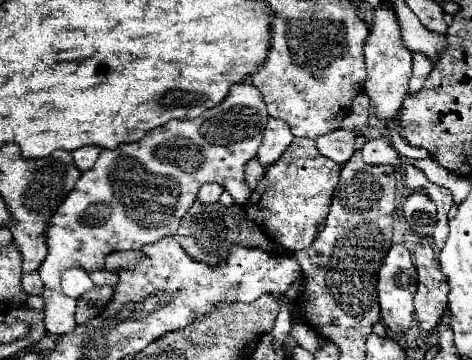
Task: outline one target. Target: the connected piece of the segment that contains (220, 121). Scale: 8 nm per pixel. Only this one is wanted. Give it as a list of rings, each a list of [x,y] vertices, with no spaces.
[[[252,83],[234,85],[228,97],[202,113],[196,119],[186,121],[170,121],[162,127],[148,131],[140,141],[120,145],[116,149],[102,149],[96,165],[82,173],[76,187],[70,191],[62,207],[50,219],[50,227],[46,229],[48,237],[48,255],[40,265],[40,277],[44,283],[44,301],[46,301],[46,329],[52,335],[64,335],[74,331],[76,327],[75,311],[77,301],[62,295],[60,289],[60,275],[64,269],[80,267],[80,269],[104,269],[104,257],[112,251],[122,249],[140,249],[146,243],[156,243],[166,235],[174,235],[182,215],[192,207],[198,189],[204,183],[222,183],[224,189],[232,195],[234,203],[244,203],[250,197],[250,189],[242,183],[244,179],[244,165],[256,157],[256,151],[262,143],[262,133],[266,129],[268,115],[266,105],[262,103],[260,91]]]

